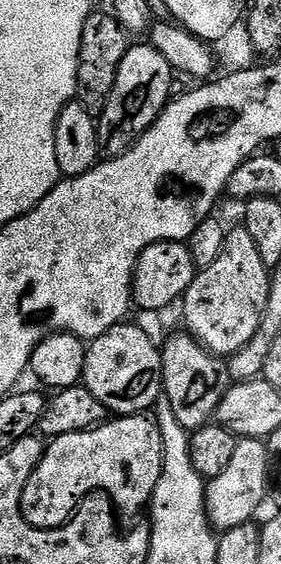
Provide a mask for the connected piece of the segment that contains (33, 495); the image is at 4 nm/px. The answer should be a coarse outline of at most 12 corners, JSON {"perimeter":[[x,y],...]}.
{"perimeter":[[120,415],[51,438],[22,491],[35,529],[59,529],[89,493],[121,518],[149,508],[162,435]]}

